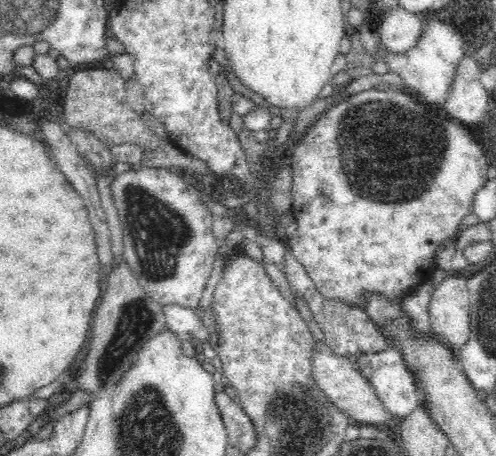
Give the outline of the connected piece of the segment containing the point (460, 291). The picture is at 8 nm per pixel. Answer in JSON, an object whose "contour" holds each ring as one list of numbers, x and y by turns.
{"contour":[[451,273,433,290,428,307,429,334,459,350,470,337,470,295,466,279]]}

